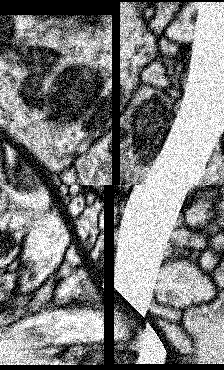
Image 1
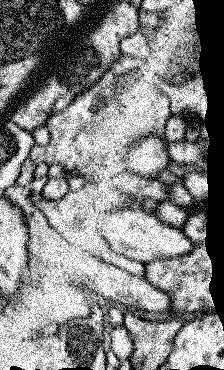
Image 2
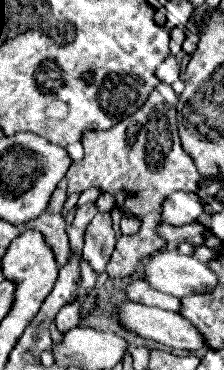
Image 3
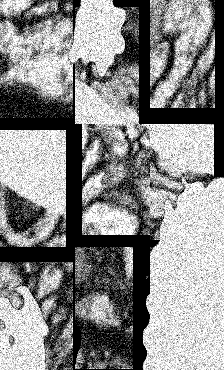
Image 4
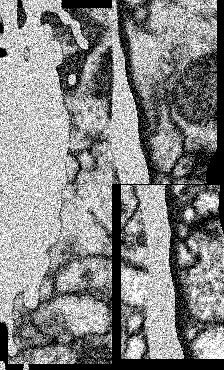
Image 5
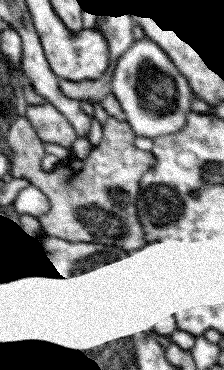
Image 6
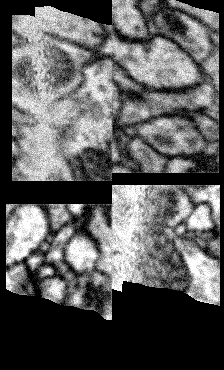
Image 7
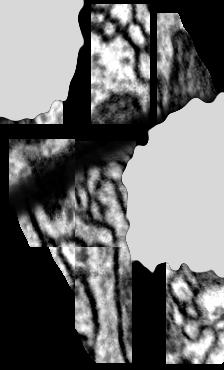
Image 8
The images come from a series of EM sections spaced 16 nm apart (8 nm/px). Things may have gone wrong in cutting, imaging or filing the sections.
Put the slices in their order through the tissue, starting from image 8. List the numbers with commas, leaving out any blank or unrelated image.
8, 6, 3, 4, 7, 5, 2, 1

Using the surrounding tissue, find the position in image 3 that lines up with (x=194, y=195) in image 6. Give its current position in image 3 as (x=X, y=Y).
(x=89, y=76)

